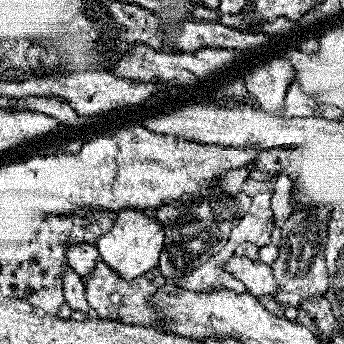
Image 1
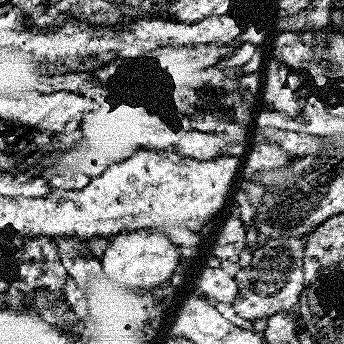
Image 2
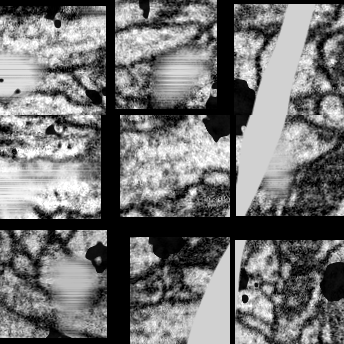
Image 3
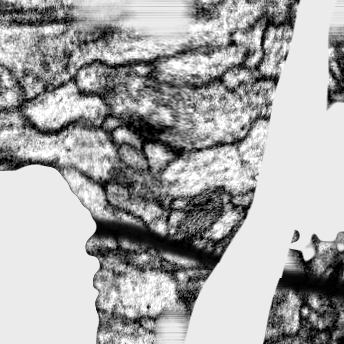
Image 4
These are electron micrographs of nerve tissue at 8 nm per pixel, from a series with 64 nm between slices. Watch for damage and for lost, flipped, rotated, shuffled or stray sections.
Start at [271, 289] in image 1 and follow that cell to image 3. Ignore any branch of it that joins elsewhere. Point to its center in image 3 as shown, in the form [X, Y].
[200, 279]

